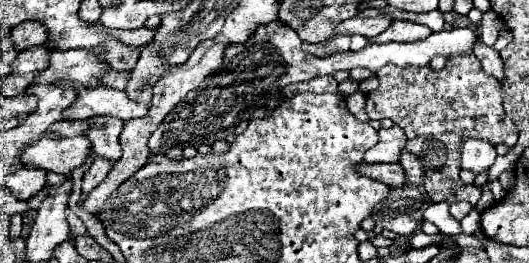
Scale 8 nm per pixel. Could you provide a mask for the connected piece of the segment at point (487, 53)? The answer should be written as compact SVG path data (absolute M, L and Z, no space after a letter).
M478 42L478 48L474 48L474 56L482 62L484 72L496 76L498 80L504 78L504 72L502 72L502 58L500 58L500 54L498 54L494 48L486 46L484 42Z

